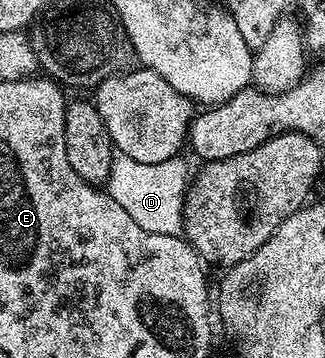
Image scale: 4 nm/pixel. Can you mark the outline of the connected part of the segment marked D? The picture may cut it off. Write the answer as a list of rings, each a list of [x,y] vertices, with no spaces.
[[[121,153],[115,154],[110,170],[110,178],[104,187],[116,205],[124,205],[128,217],[148,229],[148,233],[182,235],[182,210],[186,200],[186,189],[192,179],[192,171],[186,168],[182,157],[175,157],[159,163],[132,161],[132,157]]]

